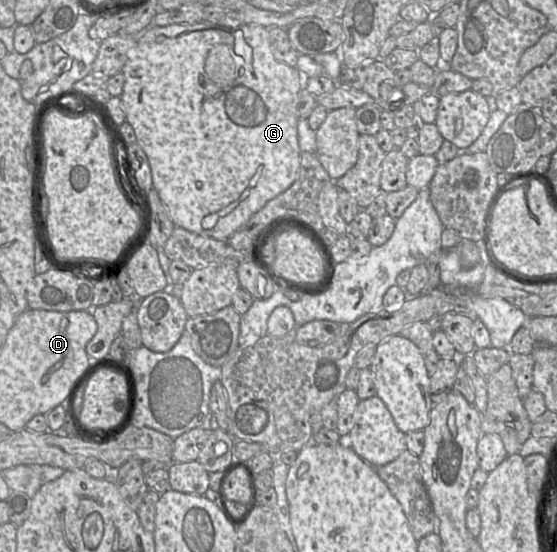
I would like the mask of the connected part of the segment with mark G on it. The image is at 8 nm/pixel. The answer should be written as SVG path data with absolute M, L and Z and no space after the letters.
M199 22L196 24L172 24L149 26L136 37L136 44L126 54L121 72L125 82L122 95L126 122L134 129L137 143L145 152L152 173L153 187L167 209L176 227L217 240L227 240L269 200L287 190L298 178L301 150L298 143L298 94L303 87L304 76L296 68L286 65L273 56L269 31L258 24L242 24L227 27L220 24Z

